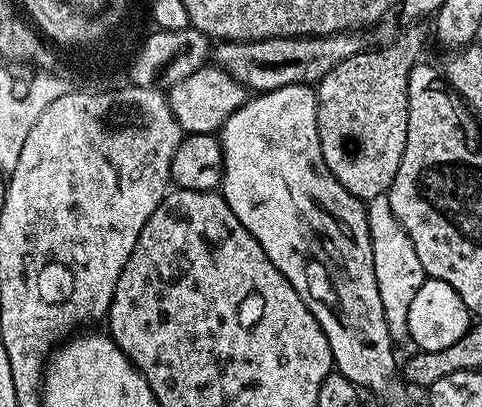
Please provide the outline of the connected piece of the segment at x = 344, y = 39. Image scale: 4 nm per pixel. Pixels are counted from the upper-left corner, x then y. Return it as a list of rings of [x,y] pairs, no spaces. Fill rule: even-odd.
[[[340,31],[334,35],[221,41],[212,48],[211,59],[253,93],[283,89],[287,85],[316,85],[329,70],[363,50],[359,36],[357,31]]]

